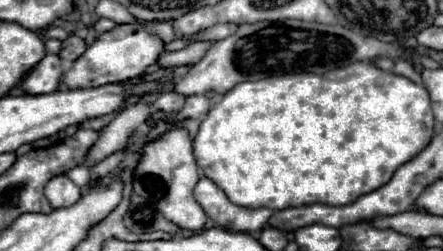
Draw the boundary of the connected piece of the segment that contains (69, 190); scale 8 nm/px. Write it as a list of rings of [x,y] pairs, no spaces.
[[[61,174],[47,182],[45,196],[53,208],[67,208],[81,198],[81,188],[73,184],[65,174]]]

